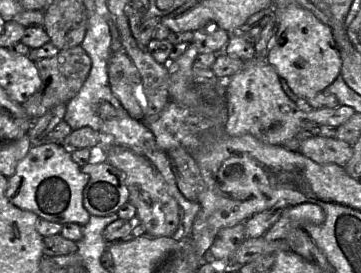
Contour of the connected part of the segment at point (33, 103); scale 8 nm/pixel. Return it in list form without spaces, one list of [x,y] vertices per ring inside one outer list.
[[[80,45],[61,50],[51,58],[40,59],[35,62],[41,77],[41,86],[22,104],[25,112],[32,119],[42,117],[58,104],[68,103],[80,91],[91,69],[91,59]]]

